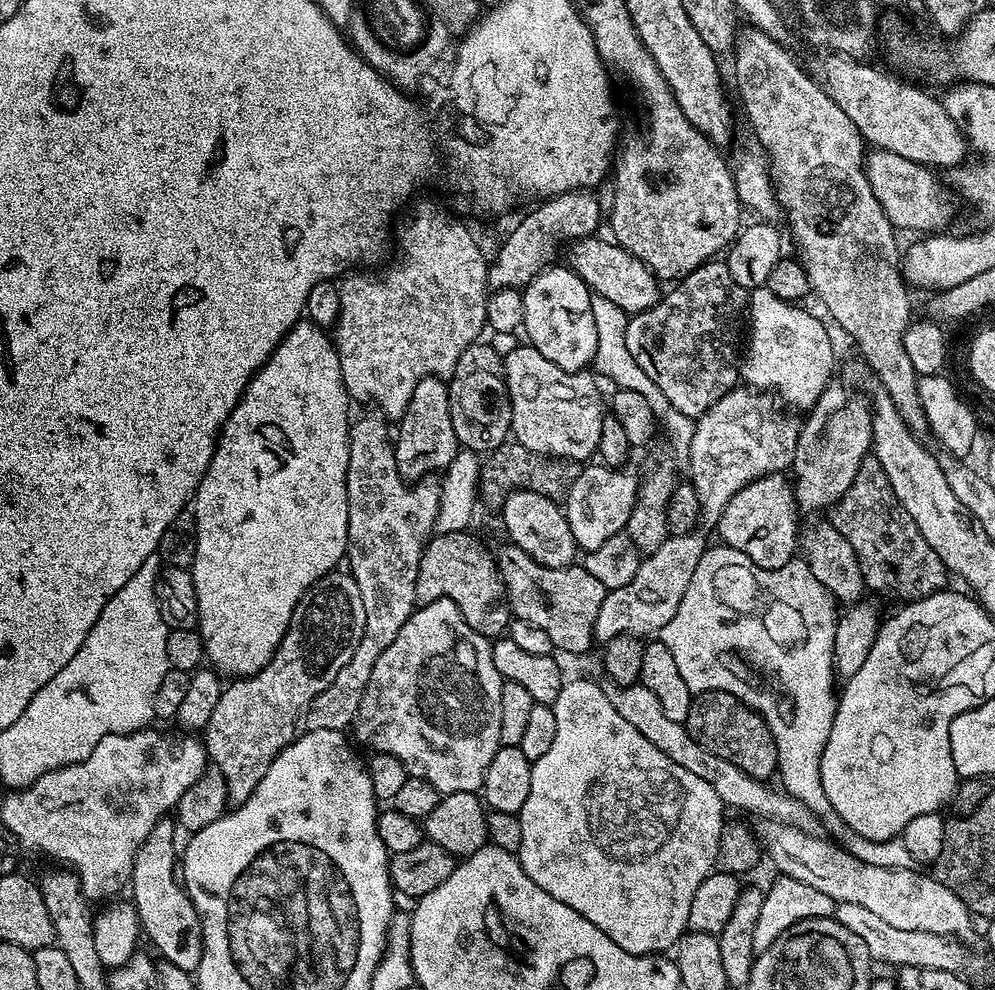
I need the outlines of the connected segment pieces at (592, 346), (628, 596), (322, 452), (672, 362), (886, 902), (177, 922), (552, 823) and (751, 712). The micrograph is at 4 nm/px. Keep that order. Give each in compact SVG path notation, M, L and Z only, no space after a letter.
M567 266L546 268L526 285L523 293L522 332L528 335L527 343L562 370L585 371L598 348L598 330L594 327L592 313L593 293L588 291L580 275Z
M693 530L685 536L669 535L668 540L658 546L658 550L641 559L638 574L634 574L626 586L613 588L605 595L602 610L598 610L597 641L607 642L619 636L648 638L659 633L666 622L674 618L682 602L682 594L686 594L690 578L694 578L694 570L698 570L698 562L706 547L706 541L698 533Z
M307 318L300 319L282 338L282 342L270 354L270 358L252 376L246 390L240 395L240 402L226 418L219 436L216 437L216 452L212 455L210 466L196 488L194 515L196 517L196 553L190 569L194 590L198 598L198 631L204 639L204 654L207 663L224 678L243 678L252 676L278 650L288 629L294 606L302 598L304 591L318 578L333 571L336 564L345 559L348 551L348 499L346 498L346 470L350 462L348 445L348 416L350 397L342 382L342 366L338 366L338 354L333 337L325 329L313 324Z
M723 259L708 260L698 270L684 277L675 286L661 295L654 306L635 313L626 326L626 350L630 350L634 362L646 370L646 378L654 381L654 386L666 394L674 410L682 410L687 416L701 416L718 402L718 398L737 387L741 379L742 332L740 319L745 319L750 304L749 293L730 275L727 263Z
M761 819L759 824L758 839L779 875L798 878L798 882L806 882L806 886L822 890L822 894L836 904L863 906L897 930L926 930L949 938L965 938L971 934L974 917L962 898L958 898L954 890L946 890L946 886L927 871L916 872L915 867L874 866L856 859L843 847L835 848L811 836L811 831L796 828L793 824L765 819Z
M165 818L158 821L154 830L150 830L146 842L142 842L132 867L130 900L136 906L143 935L146 938L148 935L149 942L160 951L159 959L179 968L195 970L202 962L204 935L200 915L196 912L192 899L184 891L183 883L178 879L178 844L176 848L175 831L177 829L173 821Z
M569 679L562 686L558 698L551 704L554 710L554 719L558 722L558 730L554 733L554 742L542 758L532 761L532 773L530 774L530 794L526 794L526 802L522 810L518 813L522 822L522 846L518 853L518 859L522 870L550 898L558 898L558 902L566 902L570 910L578 910L582 918L594 922L610 942L618 942L622 950L626 950L635 956L650 956L653 954L664 954L675 949L680 942L680 937L685 935L690 918L690 902L694 902L694 893L698 891L698 886L716 868L718 858L718 842L726 823L726 805L718 798L714 786L710 782L698 778L695 774L690 774L683 766L678 766L674 758L666 758L654 742L648 741L610 702L610 698L605 694L603 687L592 680L572 680Z
M724 692L715 693L711 699L704 694L697 695L692 701L684 727L694 738L694 742L718 754L718 758L734 762L734 766L750 774L750 778L768 782L777 775L776 747L766 722L753 708L746 706L740 700L735 700L733 696L728 696Z

